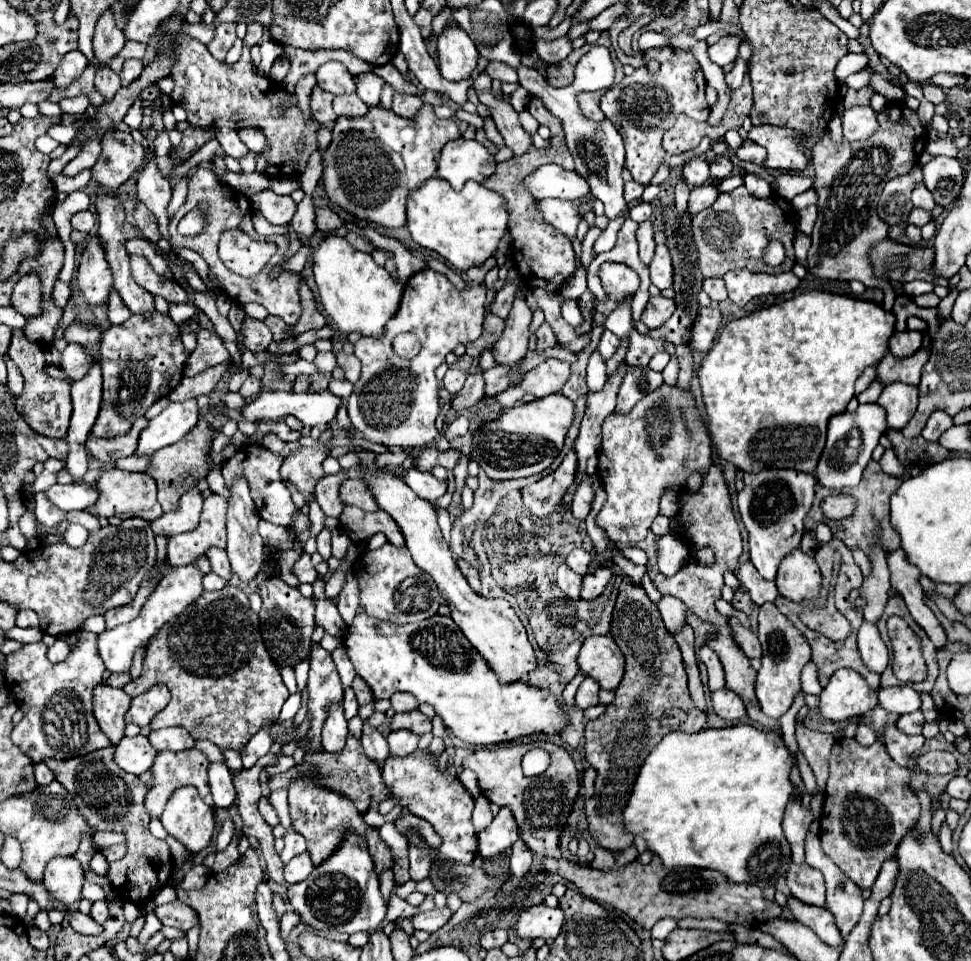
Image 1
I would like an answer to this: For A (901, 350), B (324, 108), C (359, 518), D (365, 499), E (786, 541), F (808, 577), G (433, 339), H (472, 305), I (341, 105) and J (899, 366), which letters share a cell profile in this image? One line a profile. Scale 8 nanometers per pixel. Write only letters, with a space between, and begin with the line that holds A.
A
B
C
D
E
F
G H
I
J

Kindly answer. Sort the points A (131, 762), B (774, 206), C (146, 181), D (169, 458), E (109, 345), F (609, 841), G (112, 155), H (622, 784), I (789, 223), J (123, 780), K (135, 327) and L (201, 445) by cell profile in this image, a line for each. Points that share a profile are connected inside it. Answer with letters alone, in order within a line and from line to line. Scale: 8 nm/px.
A
B I
C
D L
E K
F H
G
J

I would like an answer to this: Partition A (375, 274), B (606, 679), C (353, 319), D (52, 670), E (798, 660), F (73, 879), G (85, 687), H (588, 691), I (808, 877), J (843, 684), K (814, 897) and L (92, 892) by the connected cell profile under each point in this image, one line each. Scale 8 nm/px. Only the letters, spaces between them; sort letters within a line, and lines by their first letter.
A C
B
D G
E
F
H
I K
J
L

